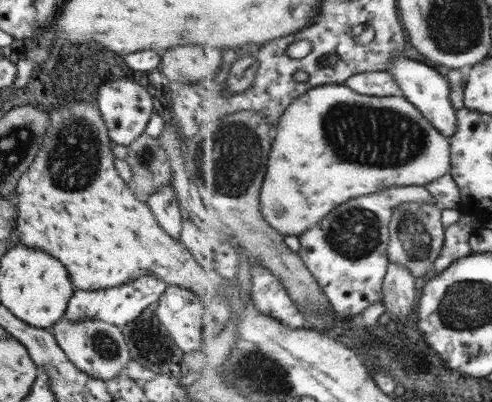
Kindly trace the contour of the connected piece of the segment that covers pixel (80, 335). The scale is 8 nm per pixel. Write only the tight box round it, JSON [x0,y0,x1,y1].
[49,318,130,380]

